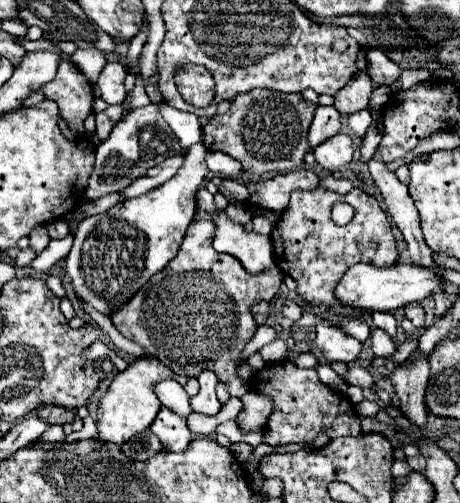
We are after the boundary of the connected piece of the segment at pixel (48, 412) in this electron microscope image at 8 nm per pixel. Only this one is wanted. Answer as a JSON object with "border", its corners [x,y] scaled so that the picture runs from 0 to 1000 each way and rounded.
{"border":[[[87,803],[87,811],[78,815],[87,831],[96,831],[104,843],[143,843],[161,835],[161,815],[148,815],[130,803]]]}

